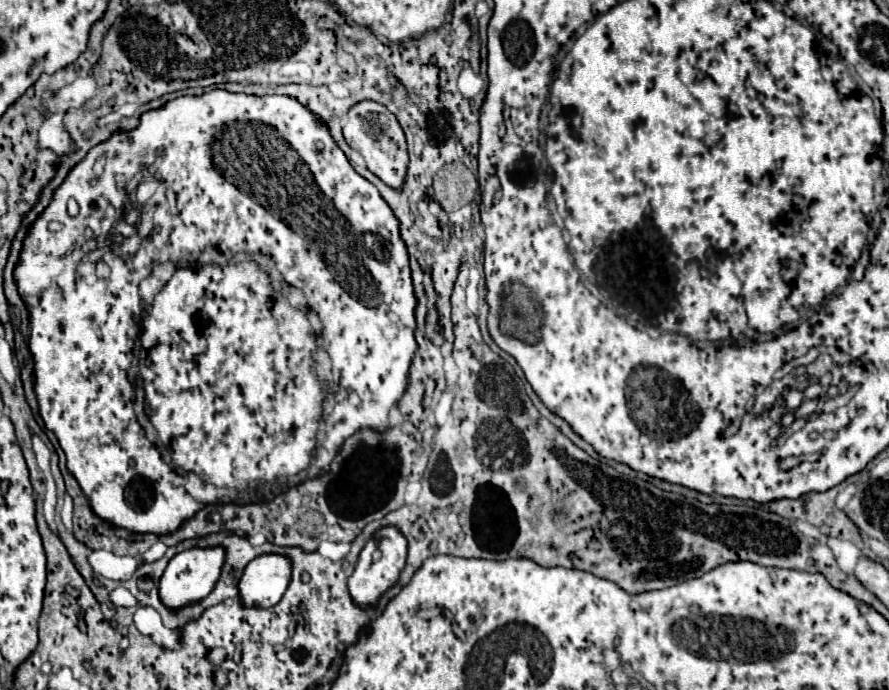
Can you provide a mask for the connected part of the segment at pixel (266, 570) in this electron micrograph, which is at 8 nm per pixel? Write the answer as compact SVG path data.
M261 554L253 558L239 580L239 594L245 606L275 606L289 586L291 560L283 554Z

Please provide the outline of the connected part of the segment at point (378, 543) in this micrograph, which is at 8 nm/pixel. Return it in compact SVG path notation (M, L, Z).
M395 526L379 528L369 538L365 548L361 550L359 560L355 564L355 572L349 578L349 592L351 592L353 600L359 606L375 604L379 600L379 596L397 582L397 578L399 578L399 574L405 566L405 558L407 558L407 540L405 540L405 536L401 536L401 532L397 532Z

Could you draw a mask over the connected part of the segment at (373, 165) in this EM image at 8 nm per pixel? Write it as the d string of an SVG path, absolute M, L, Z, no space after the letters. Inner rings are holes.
M361 100L347 112L347 124L343 128L345 142L357 150L363 158L367 168L381 178L391 188L401 188L405 182L405 172L409 164L407 146L405 146L405 134L397 122L397 118L379 102L373 100Z

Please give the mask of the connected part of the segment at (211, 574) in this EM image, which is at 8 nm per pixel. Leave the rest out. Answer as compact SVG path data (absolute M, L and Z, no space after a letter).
M221 546L191 548L191 550L183 550L183 552L175 554L169 560L169 564L167 564L167 568L159 580L161 602L171 606L171 608L181 608L189 602L205 598L215 588L215 584L221 576L223 564L225 564L225 548L221 548Z

